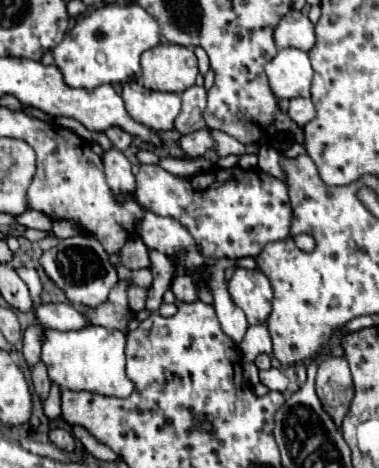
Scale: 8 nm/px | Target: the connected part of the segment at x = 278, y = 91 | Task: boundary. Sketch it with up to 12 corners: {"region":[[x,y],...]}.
{"region":[[283,48],[265,66],[281,100],[309,96],[307,52]]}

